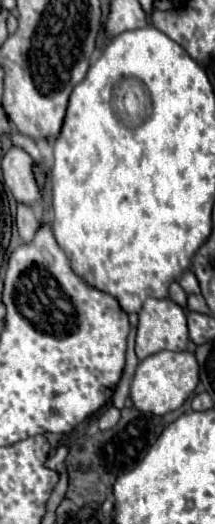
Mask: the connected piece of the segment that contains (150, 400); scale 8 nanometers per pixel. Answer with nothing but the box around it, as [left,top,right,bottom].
[131,351,199,415]

